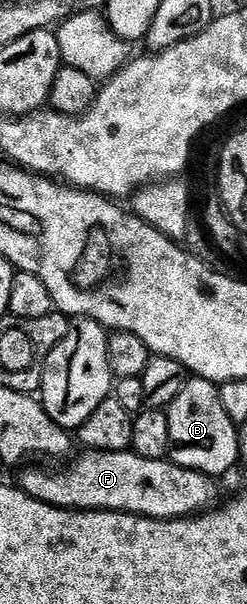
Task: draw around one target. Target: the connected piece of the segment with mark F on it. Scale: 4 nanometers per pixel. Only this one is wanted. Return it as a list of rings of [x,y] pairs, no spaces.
[[[133,449],[82,452],[67,470],[62,471],[41,470],[38,466],[41,465],[34,464],[26,468],[31,470],[21,471],[20,489],[29,498],[58,506],[61,510],[118,510],[122,514],[173,520],[195,517],[209,511],[219,501],[218,486],[214,483],[217,481],[211,475],[185,470],[166,458],[148,460]]]

